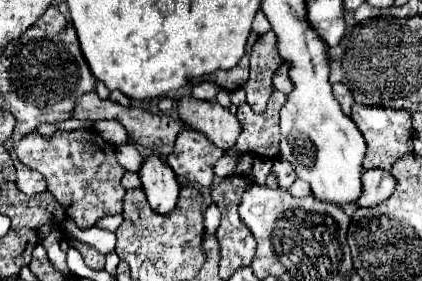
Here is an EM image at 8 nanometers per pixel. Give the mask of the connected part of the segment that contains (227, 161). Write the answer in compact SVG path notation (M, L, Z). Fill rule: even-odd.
M226 154L226 156L222 156L222 158L216 162L216 166L214 166L214 174L220 176L220 178L224 178L224 176L232 176L236 164L238 164L238 158Z

